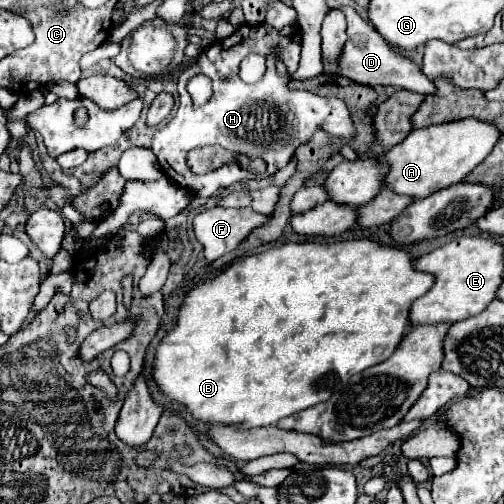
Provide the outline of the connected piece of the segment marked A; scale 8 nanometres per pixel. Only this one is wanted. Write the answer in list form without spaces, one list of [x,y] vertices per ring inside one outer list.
[[[474,117],[428,125],[424,129],[412,129],[402,143],[394,145],[386,155],[380,155],[380,159],[390,165],[384,187],[392,189],[398,195],[410,195],[414,199],[428,197],[438,189],[464,181],[466,175],[492,153],[500,137],[502,133],[496,125]]]

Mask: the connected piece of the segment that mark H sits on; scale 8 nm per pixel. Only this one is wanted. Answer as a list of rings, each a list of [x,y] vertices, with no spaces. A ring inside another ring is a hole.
[[[256,23],[256,25],[244,25],[242,37],[240,27],[226,39],[216,41],[208,49],[204,49],[196,63],[192,63],[178,79],[178,93],[180,93],[180,107],[176,117],[162,127],[154,139],[152,139],[152,151],[158,157],[158,163],[168,179],[172,179],[176,185],[190,189],[198,197],[212,197],[220,187],[230,187],[232,183],[244,181],[246,171],[242,169],[218,169],[218,173],[206,173],[206,175],[194,175],[188,171],[186,165],[186,153],[194,147],[204,145],[220,145],[228,151],[234,151],[238,155],[248,155],[250,159],[260,157],[266,161],[268,171],[266,175],[274,175],[278,169],[282,169],[292,157],[294,151],[308,143],[308,139],[314,135],[318,127],[328,131],[333,136],[352,138],[355,135],[354,125],[346,104],[338,98],[320,97],[308,91],[296,91],[290,89],[290,77],[296,71],[300,59],[300,29],[296,23],[292,27],[284,27],[282,31],[276,31],[274,27],[268,27],[268,23]],[[272,45],[278,45],[284,63],[288,67],[288,77],[280,77],[280,73],[274,69],[274,61],[266,61],[266,73],[258,83],[244,83],[238,75],[240,61],[250,55],[250,51],[268,57]],[[196,75],[206,75],[212,79],[212,97],[196,107],[192,103],[192,97],[188,95],[188,81]]]

